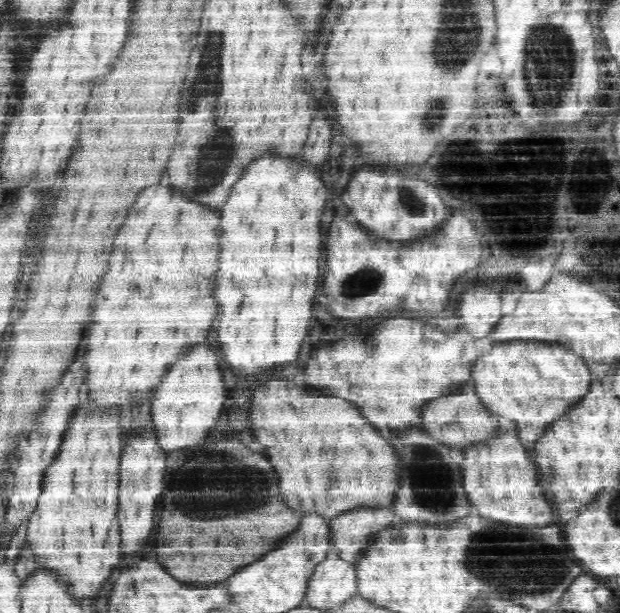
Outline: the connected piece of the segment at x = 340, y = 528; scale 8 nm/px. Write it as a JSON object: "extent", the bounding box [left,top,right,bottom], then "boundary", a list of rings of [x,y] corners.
{"extent":[329,511,395,563],"boundary":[[[353,511],[329,519],[333,543],[343,561],[355,563],[374,545],[373,536],[395,525],[394,511]]]}

